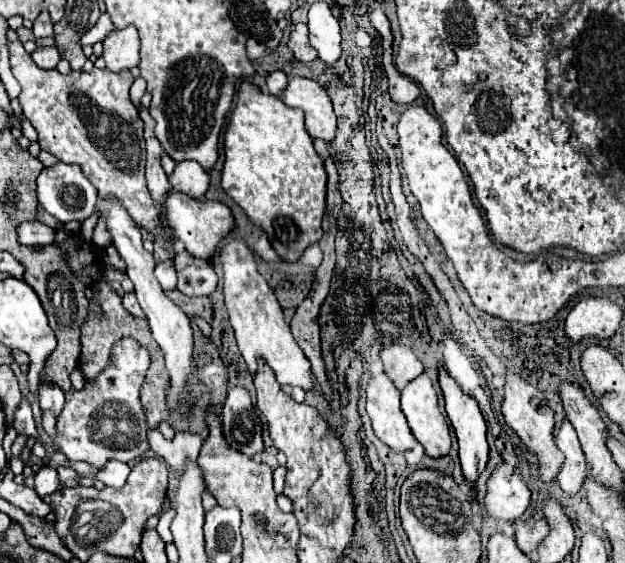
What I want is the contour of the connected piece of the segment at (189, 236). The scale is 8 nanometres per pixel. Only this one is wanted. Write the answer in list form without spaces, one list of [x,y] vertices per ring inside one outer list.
[[[172,192],[168,194],[166,202],[166,224],[172,230],[172,234],[184,242],[184,248],[194,256],[202,260],[210,260],[218,248],[218,244],[236,228],[234,216],[230,208],[222,202],[210,202],[210,200],[192,200],[186,194]]]

